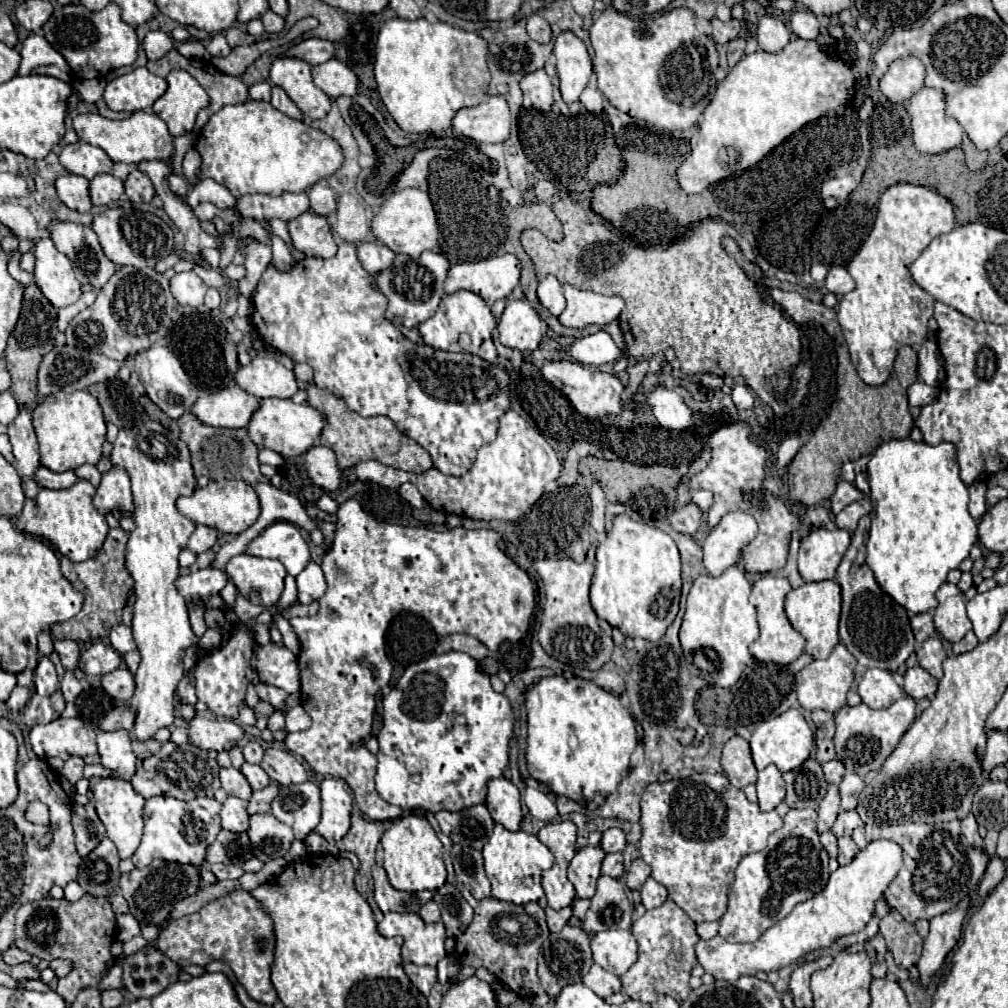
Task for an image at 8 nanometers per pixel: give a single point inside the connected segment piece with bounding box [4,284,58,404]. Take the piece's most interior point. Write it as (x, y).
(33, 336)

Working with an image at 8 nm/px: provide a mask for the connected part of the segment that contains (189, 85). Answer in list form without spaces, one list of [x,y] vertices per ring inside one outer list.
[[[172,70],[166,76],[166,82],[168,82],[168,90],[164,92],[164,96],[160,96],[154,102],[154,112],[168,124],[170,134],[176,138],[176,136],[182,136],[182,134],[186,134],[186,132],[190,132],[194,128],[196,114],[202,108],[208,106],[208,94],[186,70]]]

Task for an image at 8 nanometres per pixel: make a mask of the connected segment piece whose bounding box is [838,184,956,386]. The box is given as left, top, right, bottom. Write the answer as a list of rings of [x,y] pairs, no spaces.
[[[914,184],[890,186],[878,204],[874,228],[860,252],[848,264],[856,288],[838,302],[838,322],[850,348],[858,376],[880,386],[888,380],[900,346],[920,348],[928,338],[928,320],[934,314],[934,298],[910,276],[910,264],[932,238],[956,226],[954,206],[942,194]]]

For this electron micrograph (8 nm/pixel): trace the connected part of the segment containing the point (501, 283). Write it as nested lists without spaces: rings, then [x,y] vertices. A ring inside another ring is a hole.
[[[514,254],[486,258],[478,262],[462,262],[448,270],[444,284],[446,294],[456,290],[472,290],[482,296],[488,306],[500,298],[508,298],[520,280],[520,260]]]

